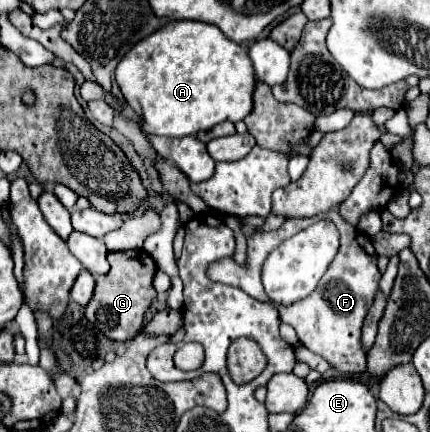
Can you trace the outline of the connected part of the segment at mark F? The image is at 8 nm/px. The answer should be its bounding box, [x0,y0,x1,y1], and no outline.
[279,209,381,373]

